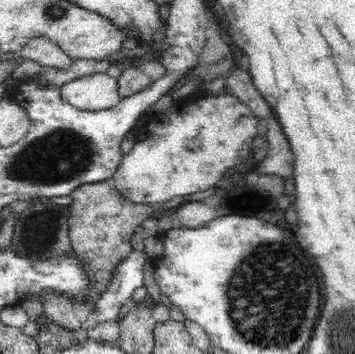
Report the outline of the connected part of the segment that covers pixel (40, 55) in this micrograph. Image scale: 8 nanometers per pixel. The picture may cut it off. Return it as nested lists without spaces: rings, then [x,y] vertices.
[[[33,37],[29,39],[18,51],[21,59],[35,60],[42,67],[67,68],[72,60],[55,41],[47,37]]]

